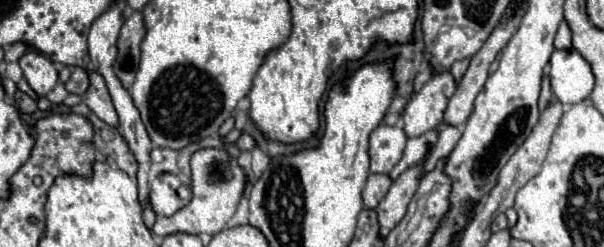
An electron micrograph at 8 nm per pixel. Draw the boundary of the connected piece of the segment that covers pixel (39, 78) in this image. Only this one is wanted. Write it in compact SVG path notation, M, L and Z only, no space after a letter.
M26 52L20 58L20 68L24 72L24 78L28 80L30 88L38 96L46 96L50 90L54 90L58 82L58 72L50 58L46 58L40 52Z

